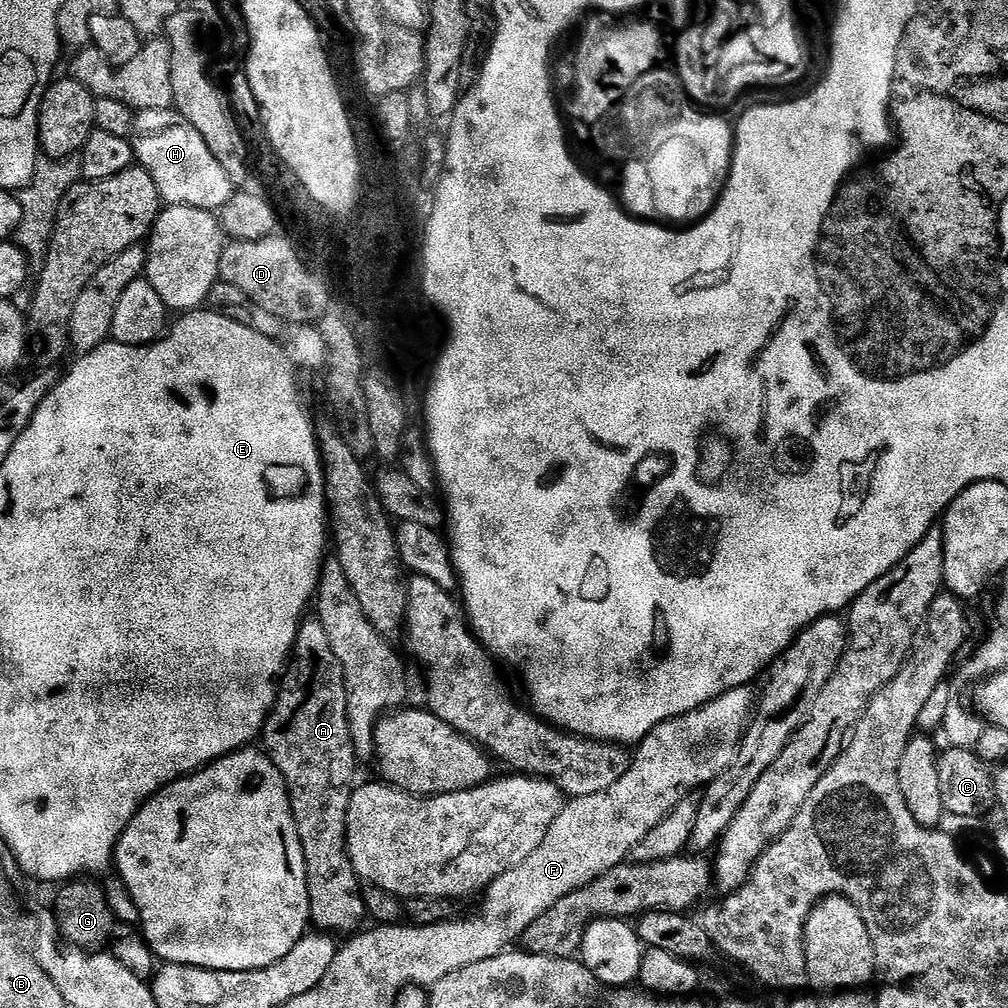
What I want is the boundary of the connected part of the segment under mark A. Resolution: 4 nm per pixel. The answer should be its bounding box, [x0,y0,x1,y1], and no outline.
[262,619,366,934]

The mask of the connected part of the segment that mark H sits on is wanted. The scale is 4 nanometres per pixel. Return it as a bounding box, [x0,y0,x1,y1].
[130,108,234,212]

